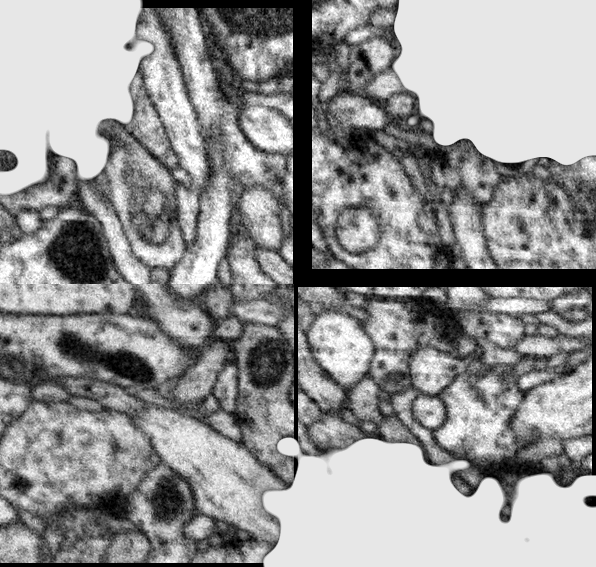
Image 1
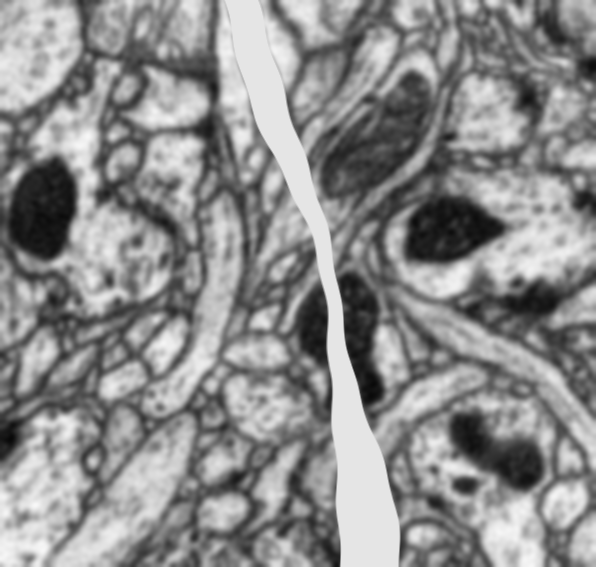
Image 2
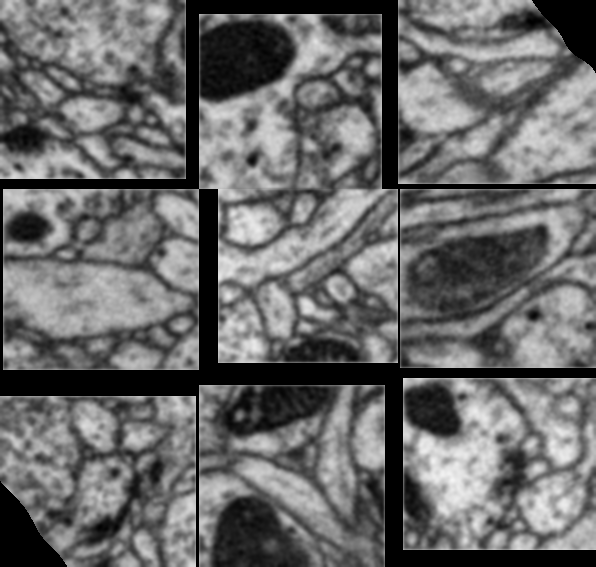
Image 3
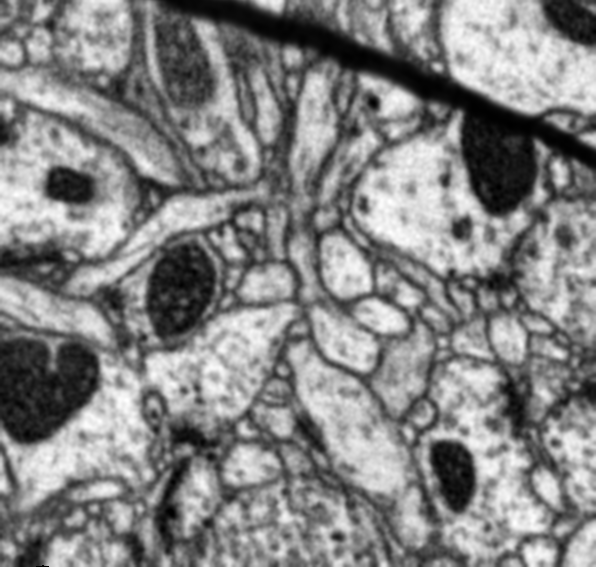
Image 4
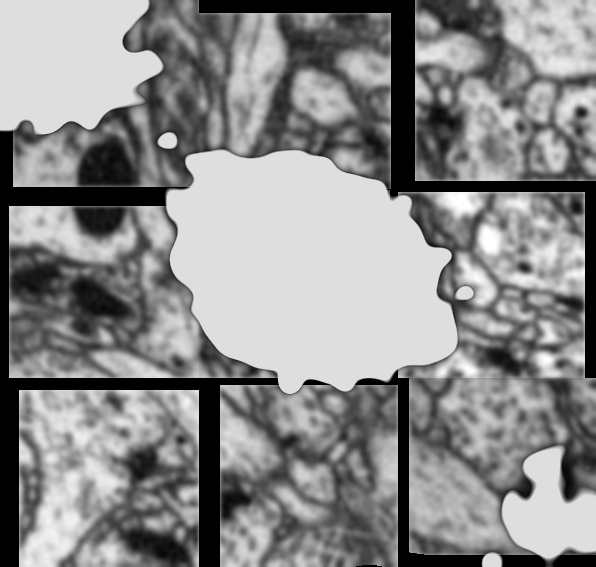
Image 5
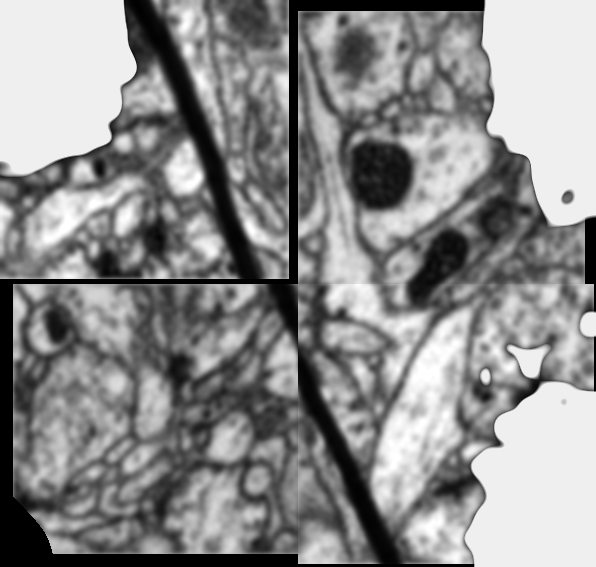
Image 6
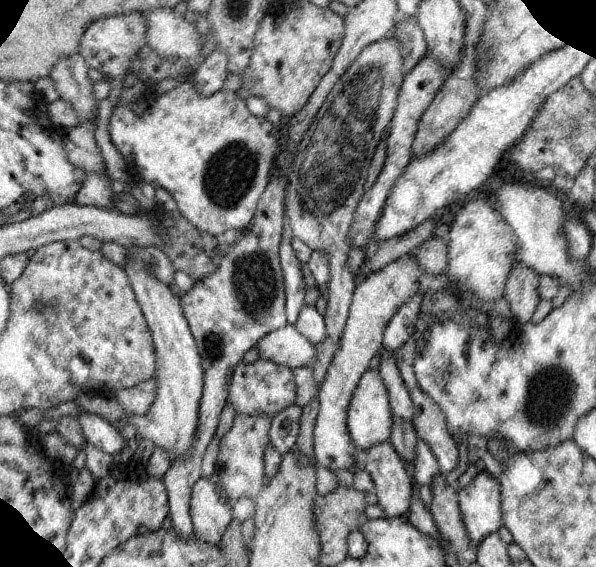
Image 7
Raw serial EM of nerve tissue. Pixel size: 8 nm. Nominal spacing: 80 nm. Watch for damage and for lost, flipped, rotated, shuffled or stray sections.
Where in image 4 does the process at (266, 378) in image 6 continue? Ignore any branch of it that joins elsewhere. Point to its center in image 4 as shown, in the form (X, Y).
(345, 272)

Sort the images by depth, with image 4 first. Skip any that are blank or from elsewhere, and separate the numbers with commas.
4, 3, 2, 7, 5, 6, 1

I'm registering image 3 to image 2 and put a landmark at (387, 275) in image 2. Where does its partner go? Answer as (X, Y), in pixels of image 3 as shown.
(351, 412)

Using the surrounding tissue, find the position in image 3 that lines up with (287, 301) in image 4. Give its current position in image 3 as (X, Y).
(255, 288)

